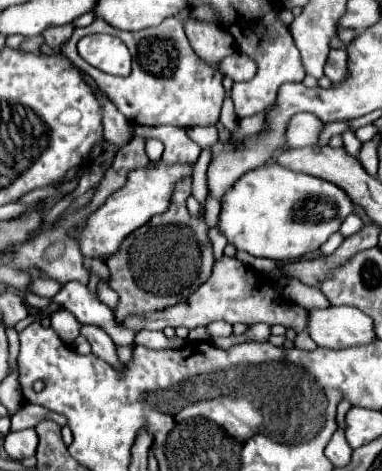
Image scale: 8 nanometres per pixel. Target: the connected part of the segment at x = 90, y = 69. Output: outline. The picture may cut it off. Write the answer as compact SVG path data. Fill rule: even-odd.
M167 17L161 25L135 33L117 31L115 27L109 27L109 23L97 19L89 27L75 29L69 43L61 47L61 53L65 53L65 57L69 57L69 61L75 67L87 73L133 125L149 125L149 127L175 125L189 129L195 125L215 125L219 121L219 113L225 97L223 75L219 73L219 69L199 59L199 55L193 51L193 47L187 41L183 23L177 17ZM91 33L111 33L127 45L133 57L133 69L127 77L103 73L97 67L89 65L77 53L79 39Z

